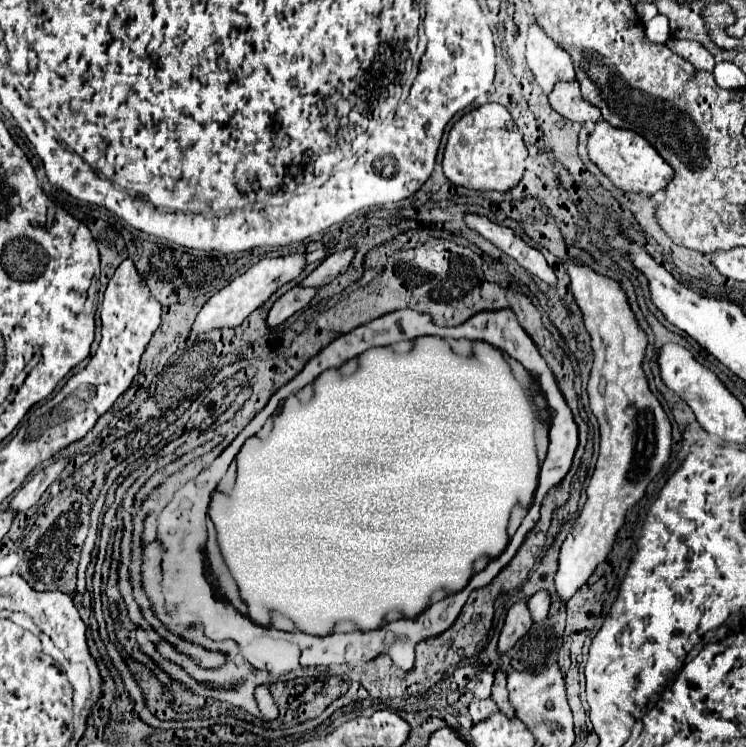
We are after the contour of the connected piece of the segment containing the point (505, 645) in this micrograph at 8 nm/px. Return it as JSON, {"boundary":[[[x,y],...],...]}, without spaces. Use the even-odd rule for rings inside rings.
{"boundary":[[[520,601],[516,605],[512,605],[512,609],[508,611],[506,619],[504,619],[504,629],[500,633],[500,643],[498,643],[498,653],[504,655],[508,653],[532,627],[532,619],[526,607],[526,601]]]}

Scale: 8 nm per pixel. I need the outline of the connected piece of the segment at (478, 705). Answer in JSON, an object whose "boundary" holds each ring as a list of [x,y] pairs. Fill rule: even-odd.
{"boundary":[[[474,699],[474,701],[470,703],[470,707],[468,707],[468,713],[470,713],[470,717],[472,717],[472,723],[484,721],[484,719],[488,719],[490,715],[494,715],[496,711],[498,711],[498,709],[494,707],[494,701],[492,701],[492,699],[482,699],[482,701]]]}

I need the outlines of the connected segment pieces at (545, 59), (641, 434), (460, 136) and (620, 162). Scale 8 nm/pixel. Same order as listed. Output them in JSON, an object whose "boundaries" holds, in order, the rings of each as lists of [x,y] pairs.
{"boundaries":[[[[532,23],[528,29],[526,61],[544,93],[550,93],[556,81],[574,79],[574,65],[570,55],[562,47],[558,47],[540,29],[538,23]]],[[[566,257],[566,271],[572,279],[570,291],[584,313],[584,323],[592,335],[594,365],[588,383],[590,409],[600,425],[600,455],[586,489],[588,499],[572,531],[562,543],[554,587],[560,601],[568,601],[586,585],[594,569],[606,561],[616,543],[616,533],[626,523],[628,509],[646,495],[650,481],[664,469],[672,451],[672,425],[660,401],[648,387],[642,361],[648,335],[640,327],[628,295],[620,281],[596,273],[590,265]]],[[[486,103],[462,115],[450,129],[444,149],[444,175],[454,183],[476,191],[508,191],[522,179],[524,159],[528,157],[522,133],[516,131],[506,107]]],[[[598,121],[596,129],[588,137],[588,155],[594,165],[622,191],[634,191],[654,195],[664,189],[672,179],[672,167],[658,155],[644,137],[630,129],[616,129],[606,121]]]]}

